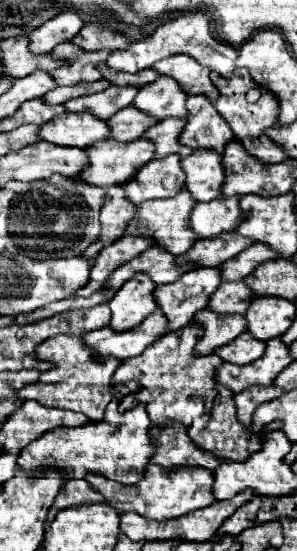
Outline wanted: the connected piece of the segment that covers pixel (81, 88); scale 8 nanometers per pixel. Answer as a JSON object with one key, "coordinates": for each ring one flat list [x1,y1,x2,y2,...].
{"coordinates":[[76,84,76,86,58,86,54,90,50,90,44,100,46,102,52,102,52,104,64,104,68,102,70,98,76,98,76,96,84,96,84,94,90,94,90,90,84,86,84,84]]}

